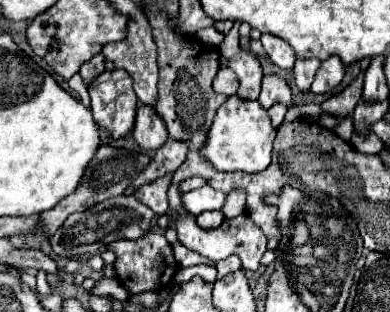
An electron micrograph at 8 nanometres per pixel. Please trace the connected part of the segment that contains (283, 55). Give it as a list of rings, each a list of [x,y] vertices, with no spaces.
[[[264,33],[260,37],[262,45],[264,45],[264,51],[268,53],[268,57],[282,69],[292,69],[294,67],[294,53],[292,53],[292,47],[288,43],[284,43],[284,39],[276,37],[276,35],[270,35],[270,33]]]

